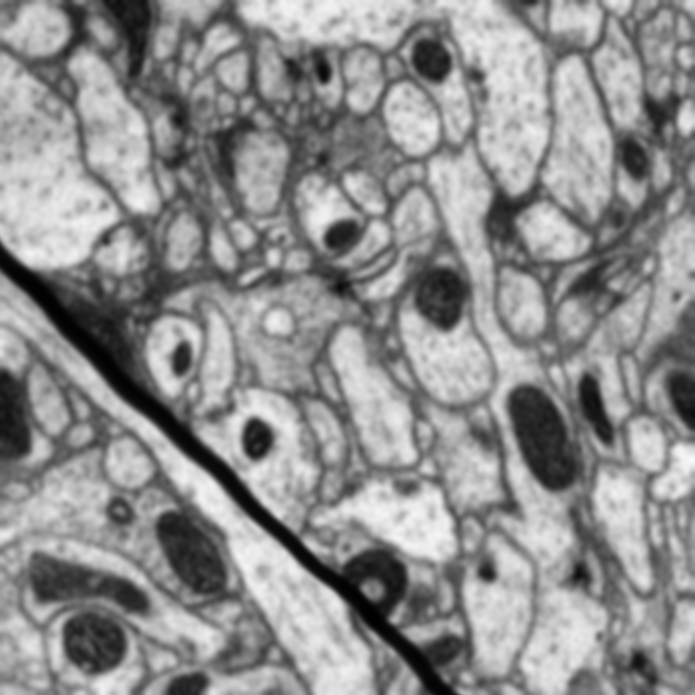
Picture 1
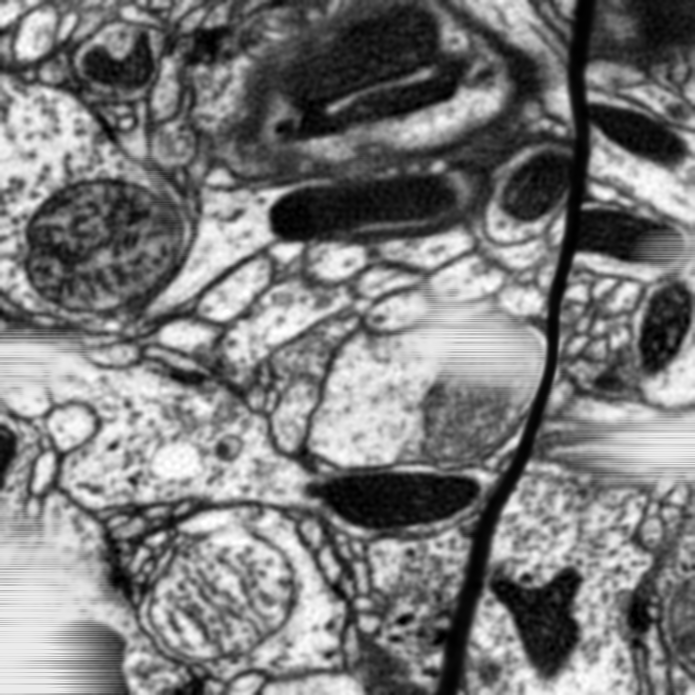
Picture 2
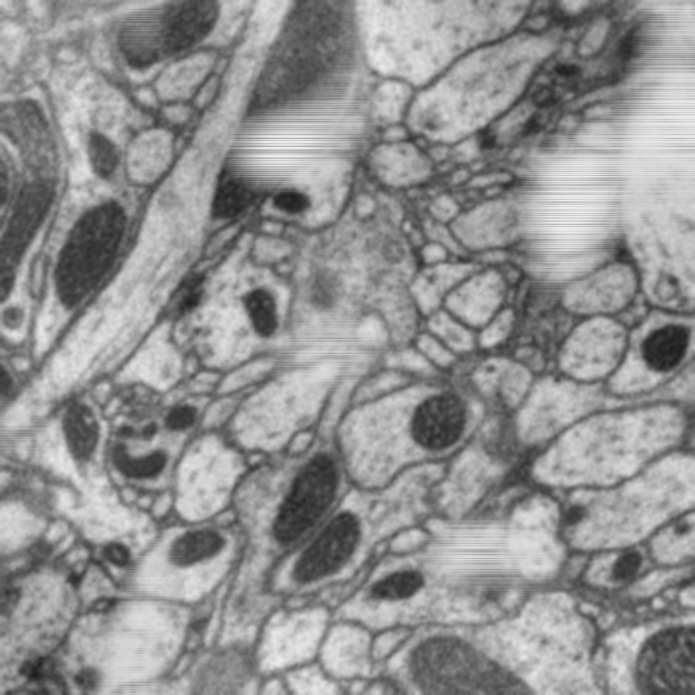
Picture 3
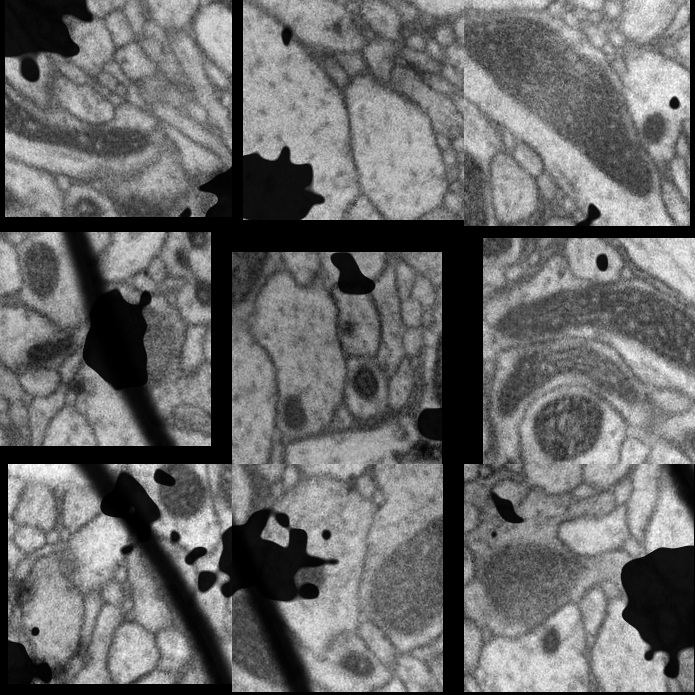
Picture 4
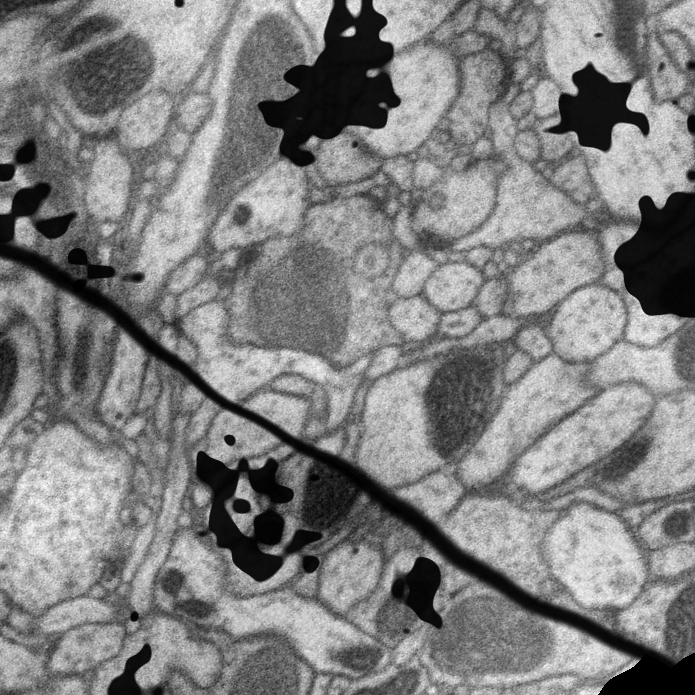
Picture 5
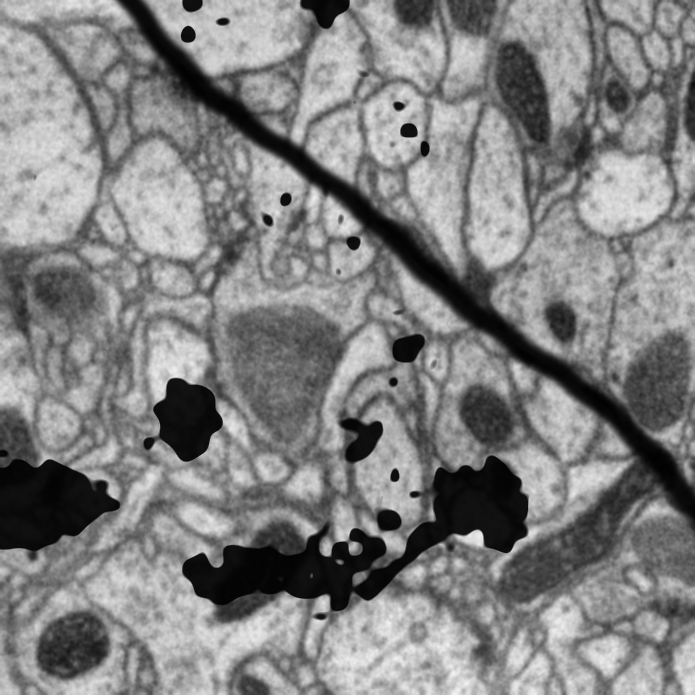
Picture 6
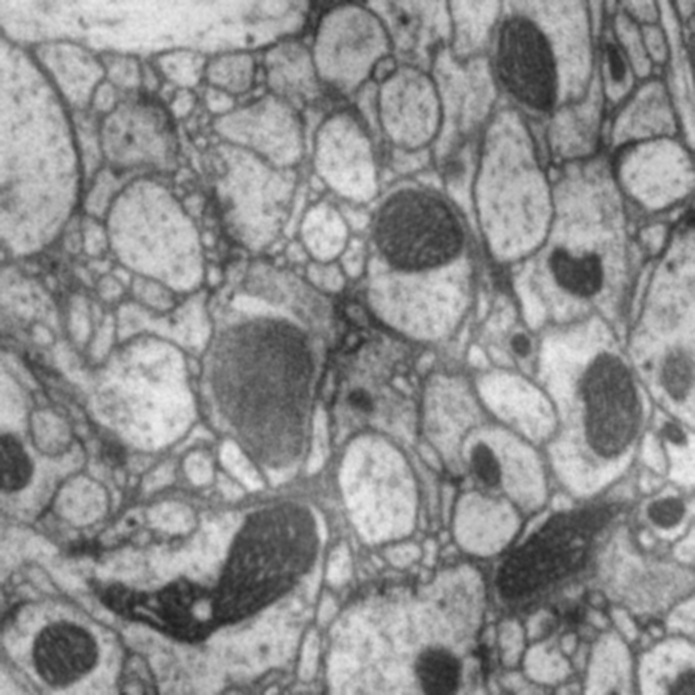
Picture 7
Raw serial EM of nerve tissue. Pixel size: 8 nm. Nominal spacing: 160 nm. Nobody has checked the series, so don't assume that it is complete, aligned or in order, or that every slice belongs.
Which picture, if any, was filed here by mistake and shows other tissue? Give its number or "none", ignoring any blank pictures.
2

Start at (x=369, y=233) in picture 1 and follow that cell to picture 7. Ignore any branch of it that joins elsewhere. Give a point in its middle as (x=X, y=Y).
(x=330, y=279)

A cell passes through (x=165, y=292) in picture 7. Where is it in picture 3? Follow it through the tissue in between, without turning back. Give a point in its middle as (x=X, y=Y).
(x=399, y=166)

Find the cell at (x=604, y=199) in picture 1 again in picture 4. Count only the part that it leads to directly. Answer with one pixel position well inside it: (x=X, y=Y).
(x=298, y=325)

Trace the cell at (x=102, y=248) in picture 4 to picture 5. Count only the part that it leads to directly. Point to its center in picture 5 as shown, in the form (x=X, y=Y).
(x=351, y=573)

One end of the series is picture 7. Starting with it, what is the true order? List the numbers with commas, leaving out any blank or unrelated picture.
7, 6, 5, 4, 3, 1

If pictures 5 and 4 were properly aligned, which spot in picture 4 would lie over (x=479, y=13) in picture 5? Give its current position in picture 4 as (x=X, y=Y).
(x=345, y=73)

